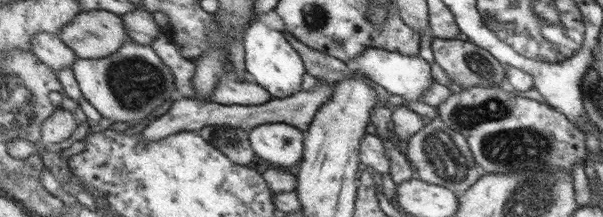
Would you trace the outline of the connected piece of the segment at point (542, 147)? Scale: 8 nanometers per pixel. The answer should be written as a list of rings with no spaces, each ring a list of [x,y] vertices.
[[[505,86],[465,88],[449,95],[445,102],[437,106],[439,119],[447,126],[465,136],[475,161],[489,173],[525,173],[525,171],[557,171],[565,169],[573,175],[577,163],[587,160],[585,133],[575,126],[563,113],[546,103],[526,97],[516,96]]]

